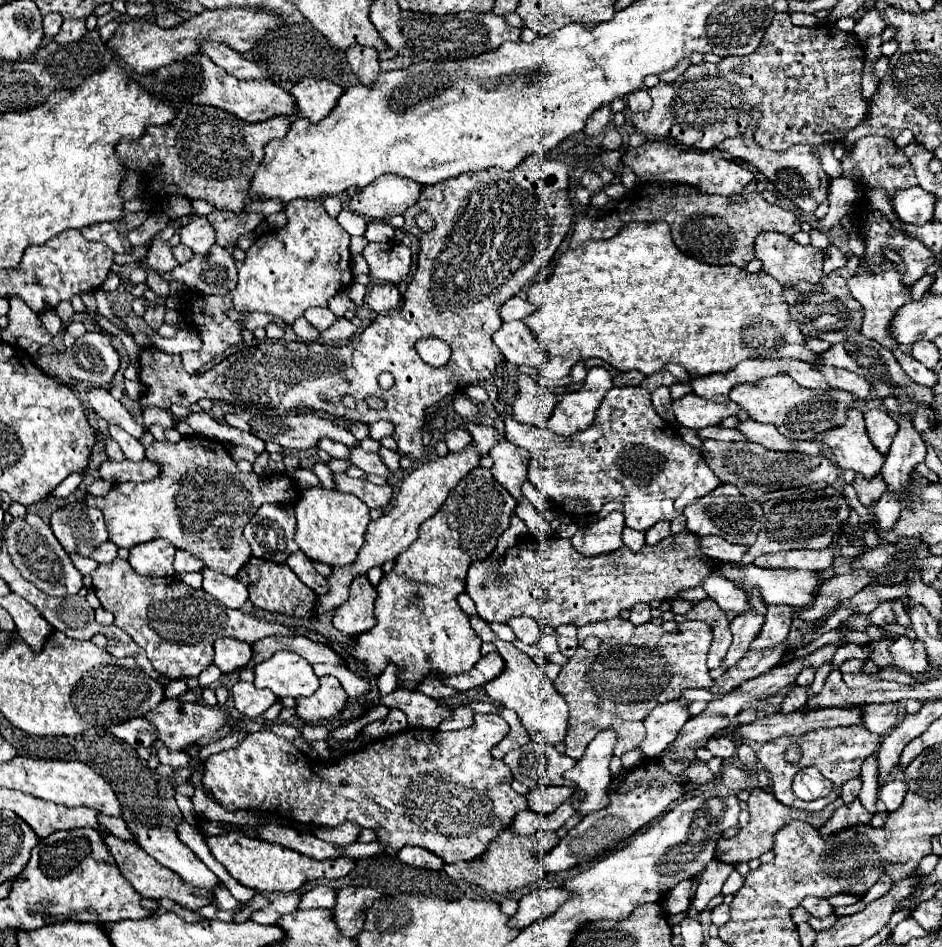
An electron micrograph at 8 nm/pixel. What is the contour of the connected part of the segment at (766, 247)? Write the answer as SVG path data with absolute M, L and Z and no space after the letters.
M761 232L755 242L755 256L763 262L763 272L781 284L801 280L817 284L823 276L823 252L813 246L801 246L779 232Z

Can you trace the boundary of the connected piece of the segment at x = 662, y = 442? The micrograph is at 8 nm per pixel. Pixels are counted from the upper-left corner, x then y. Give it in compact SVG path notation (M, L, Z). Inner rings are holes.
M613 386L595 422L569 438L517 422L511 414L503 416L503 422L505 436L531 454L527 480L569 516L597 514L611 500L629 502L625 506L627 526L645 532L657 520L679 518L689 504L721 484L699 450L683 442L675 428L671 432L671 426L657 416L649 390L641 386Z

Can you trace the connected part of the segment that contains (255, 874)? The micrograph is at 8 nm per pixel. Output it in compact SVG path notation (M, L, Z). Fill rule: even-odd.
M223 832L221 836L207 838L207 846L211 854L227 868L227 872L243 886L253 888L257 892L293 892L311 880L337 880L347 876L355 868L355 860L337 858L337 860L309 860L307 856L299 856L289 848L281 848L279 844L261 842L249 838L241 832Z

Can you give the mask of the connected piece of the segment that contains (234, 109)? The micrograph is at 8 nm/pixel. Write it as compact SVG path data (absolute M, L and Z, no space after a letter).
M201 56L201 64L197 66L201 70L201 90L191 96L195 104L227 110L249 124L263 122L273 116L293 116L295 112L295 98L289 92L285 92L279 84L273 84L273 80L239 80L227 74L223 68L219 68L211 60L205 60L205 56Z

